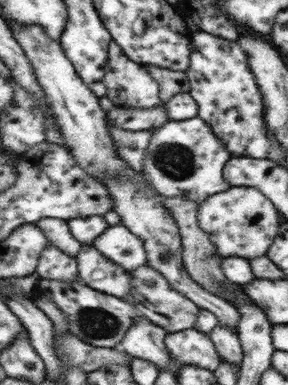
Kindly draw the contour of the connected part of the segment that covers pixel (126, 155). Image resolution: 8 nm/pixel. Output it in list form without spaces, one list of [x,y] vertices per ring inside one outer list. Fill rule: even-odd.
[[[118,124],[108,125],[118,155],[133,170],[140,172],[144,163],[146,146],[151,140],[153,130],[128,131]]]

